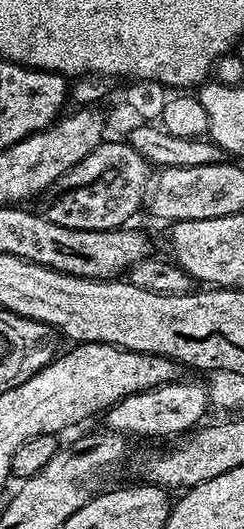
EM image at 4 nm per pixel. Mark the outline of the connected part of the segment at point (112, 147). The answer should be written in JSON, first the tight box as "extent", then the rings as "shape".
{"extent":[42,142,153,231],"shape":[[[104,142],[99,145],[99,147],[94,148],[92,152],[89,153],[81,162],[77,162],[77,166],[73,166],[69,171],[64,174],[56,182],[56,184],[51,185],[49,189],[49,195],[46,197],[47,200],[47,209],[42,209],[42,215],[45,219],[48,219],[49,222],[56,223],[57,226],[71,227],[73,230],[81,231],[113,231],[115,229],[120,229],[124,227],[129,221],[138,214],[139,211],[144,211],[145,205],[148,203],[149,197],[153,191],[153,165],[151,162],[147,161],[145,157],[137,152],[131,144],[128,142],[122,142],[122,144],[110,144],[110,142]]]}

